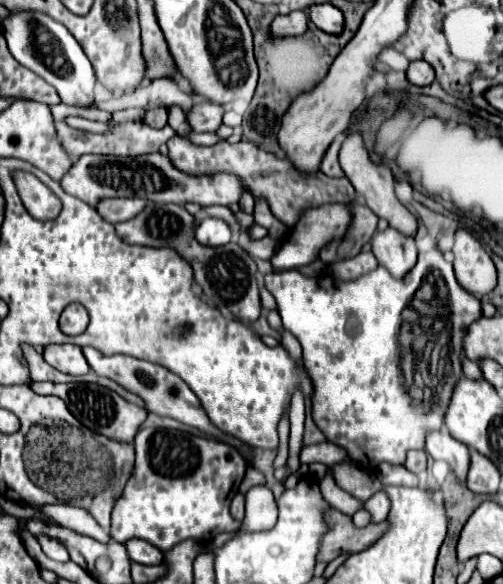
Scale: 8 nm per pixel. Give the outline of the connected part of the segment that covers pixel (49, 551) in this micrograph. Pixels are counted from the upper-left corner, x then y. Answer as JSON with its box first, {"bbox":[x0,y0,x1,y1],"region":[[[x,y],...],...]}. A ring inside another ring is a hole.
{"bbox":[38,537,70,561],"region":[[[44,537],[44,539],[38,539],[40,541],[40,547],[42,547],[42,551],[46,553],[46,557],[50,557],[50,559],[54,559],[54,561],[68,561],[70,557],[68,557],[68,551],[64,551],[62,547],[60,547],[60,543],[54,543],[52,539],[48,539],[48,537]]]}

